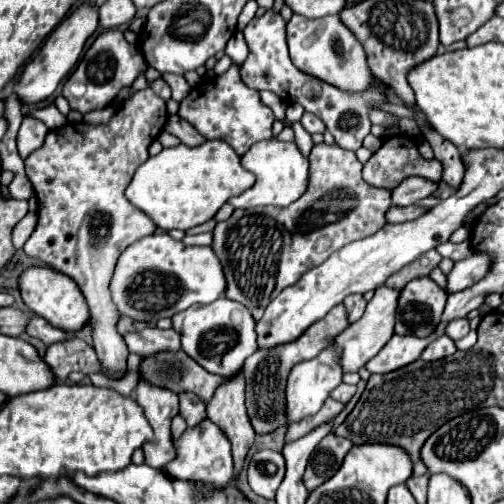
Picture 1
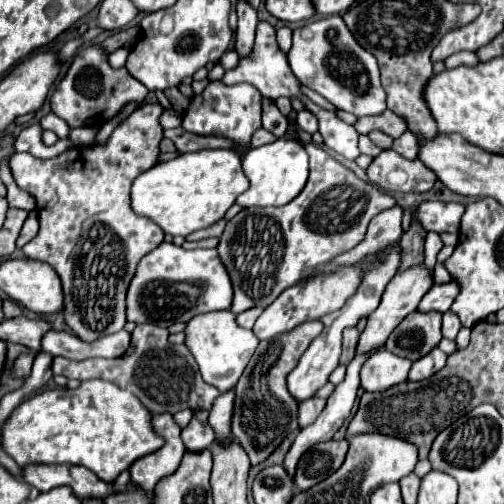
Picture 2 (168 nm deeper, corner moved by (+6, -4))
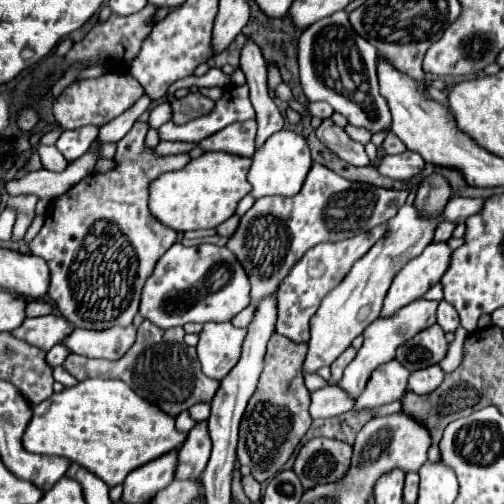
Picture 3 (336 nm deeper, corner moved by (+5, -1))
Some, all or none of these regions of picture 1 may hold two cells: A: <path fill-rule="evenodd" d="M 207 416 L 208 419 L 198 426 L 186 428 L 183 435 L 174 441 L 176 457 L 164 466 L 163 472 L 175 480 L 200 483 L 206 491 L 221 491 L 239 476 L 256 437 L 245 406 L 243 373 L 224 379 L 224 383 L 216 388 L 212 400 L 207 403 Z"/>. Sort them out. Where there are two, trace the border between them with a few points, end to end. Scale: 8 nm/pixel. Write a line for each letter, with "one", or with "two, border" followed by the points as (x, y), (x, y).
A: two, border (207, 419), (213, 422), (230, 444), (233, 478)

